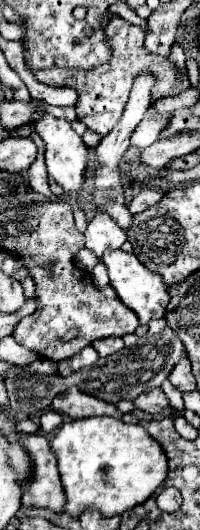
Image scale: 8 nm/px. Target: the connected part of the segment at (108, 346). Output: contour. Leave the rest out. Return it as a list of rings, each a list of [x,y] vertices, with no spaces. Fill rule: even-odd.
[[[100,338],[100,340],[92,342],[92,348],[98,352],[98,356],[108,356],[108,354],[124,348],[124,342],[122,342],[122,338]]]

